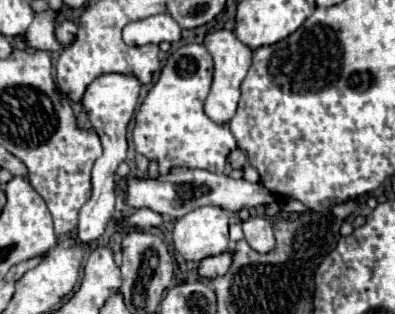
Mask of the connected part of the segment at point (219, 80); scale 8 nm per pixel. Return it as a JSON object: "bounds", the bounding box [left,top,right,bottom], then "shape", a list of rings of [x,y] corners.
{"bounds":[203,30,251,124],"shape":[[[215,30],[215,32],[209,32],[203,40],[205,48],[209,50],[209,54],[213,56],[213,62],[215,62],[215,72],[213,72],[213,84],[211,84],[211,90],[209,90],[209,96],[205,100],[205,114],[217,122],[217,124],[227,124],[235,110],[237,110],[237,102],[239,102],[239,86],[251,66],[251,50],[241,42],[237,40],[237,36],[231,32],[231,30]]]}

